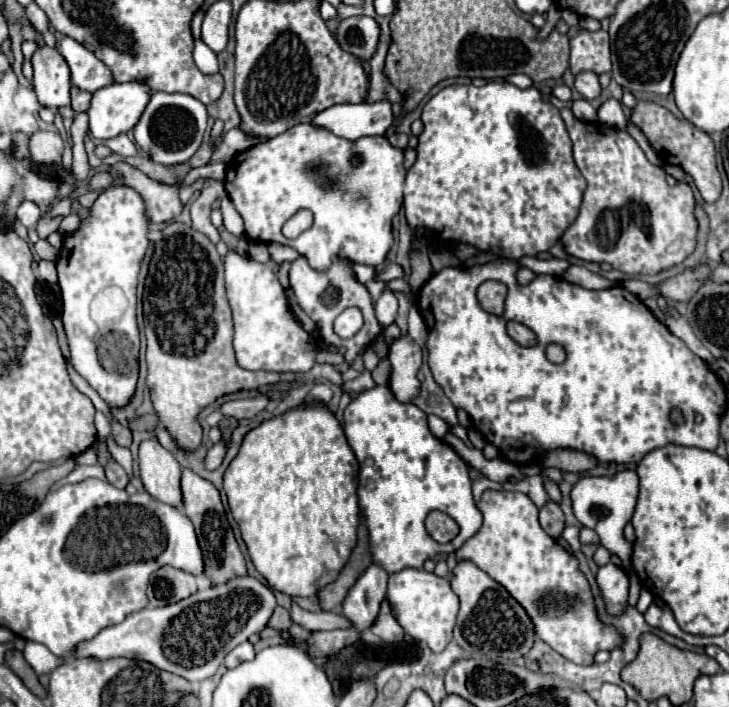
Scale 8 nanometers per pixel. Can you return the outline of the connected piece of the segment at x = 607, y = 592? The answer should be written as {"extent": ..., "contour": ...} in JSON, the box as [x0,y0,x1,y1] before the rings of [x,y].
{"extent":[596,563,628,613],"contour":[[[608,563],[600,567],[600,571],[596,573],[596,581],[602,589],[608,613],[620,613],[628,601],[628,575],[624,573],[624,569],[614,563]]]}

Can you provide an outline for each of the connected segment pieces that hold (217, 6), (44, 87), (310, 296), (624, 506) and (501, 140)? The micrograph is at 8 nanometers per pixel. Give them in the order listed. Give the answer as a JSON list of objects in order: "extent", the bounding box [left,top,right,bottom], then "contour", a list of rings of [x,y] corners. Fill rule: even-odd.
[{"extent":[202,1,232,53],"contour":[[[216,1],[204,17],[202,23],[202,41],[214,51],[220,53],[228,43],[228,25],[232,19],[232,3]]]},{"extent":[32,45,70,107],"contour":[[[42,45],[32,55],[34,69],[34,91],[40,105],[44,107],[64,107],[70,103],[70,71],[64,57],[56,47]]]},{"extent":[290,259,380,363],"contour":[[[296,259],[290,267],[290,287],[296,295],[296,301],[298,305],[312,317],[312,321],[318,325],[320,329],[320,335],[326,343],[334,345],[334,347],[346,347],[346,363],[352,363],[356,355],[360,355],[380,333],[380,325],[374,317],[374,305],[372,305],[372,299],[370,299],[370,293],[364,285],[360,285],[352,271],[350,271],[350,261],[346,259],[336,259],[333,261],[328,271],[316,271],[308,265],[306,259]],[[346,307],[358,307],[364,315],[364,327],[360,329],[358,335],[354,335],[352,339],[340,339],[334,329],[332,329],[332,323],[334,319],[346,309]]]},{"extent":[572,469,638,569],"contour":[[[632,469],[620,471],[612,477],[582,477],[574,489],[572,489],[572,505],[576,519],[588,527],[594,529],[600,537],[600,543],[622,561],[624,569],[632,569],[630,557],[632,557],[632,543],[628,543],[622,535],[624,525],[632,519],[634,507],[638,499],[638,475]]]},{"extent":[404,83,586,259],"contour":[[[486,83],[484,87],[476,85],[450,85],[444,87],[440,93],[436,93],[422,109],[422,123],[424,131],[418,137],[420,143],[416,147],[416,163],[408,169],[406,185],[404,185],[404,209],[406,219],[410,227],[424,227],[430,229],[444,245],[452,243],[468,243],[482,251],[490,251],[500,257],[508,259],[520,259],[524,255],[538,255],[540,251],[548,251],[560,235],[568,229],[568,225],[576,219],[586,187],[586,179],[580,175],[580,169],[576,167],[572,159],[572,141],[568,139],[568,131],[564,127],[564,121],[560,117],[560,111],[550,103],[544,101],[542,93],[536,87],[518,89],[512,83]]]}]

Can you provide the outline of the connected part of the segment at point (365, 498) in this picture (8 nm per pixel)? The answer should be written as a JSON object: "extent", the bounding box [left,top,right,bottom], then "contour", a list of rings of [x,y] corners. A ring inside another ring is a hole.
{"extent":[344,387,482,573],"contour":[[[374,387],[374,389],[362,391],[344,409],[344,433],[346,433],[348,445],[352,447],[360,463],[358,495],[360,495],[360,501],[362,501],[360,505],[364,509],[366,525],[370,531],[370,549],[372,549],[374,561],[382,565],[388,573],[402,571],[404,567],[420,569],[426,559],[432,559],[440,551],[444,553],[456,551],[466,537],[474,535],[480,529],[482,515],[472,499],[468,465],[450,445],[442,443],[430,433],[424,411],[420,411],[414,403],[408,403],[408,405],[398,403],[388,387]],[[434,509],[450,515],[460,525],[460,533],[450,543],[434,541],[424,527],[426,515]]]}

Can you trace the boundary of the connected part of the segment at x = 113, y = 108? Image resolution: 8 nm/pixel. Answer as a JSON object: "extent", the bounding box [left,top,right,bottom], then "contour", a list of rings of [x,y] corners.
{"extent":[88,81,152,141],"contour":[[[128,81],[128,83],[114,83],[114,85],[108,85],[108,87],[102,87],[98,89],[94,95],[92,95],[92,103],[90,103],[90,109],[88,109],[88,115],[90,115],[90,135],[100,139],[100,141],[106,141],[106,139],[112,139],[120,133],[126,133],[130,131],[144,107],[148,105],[148,99],[152,97],[150,93],[150,87],[142,81]]]}

